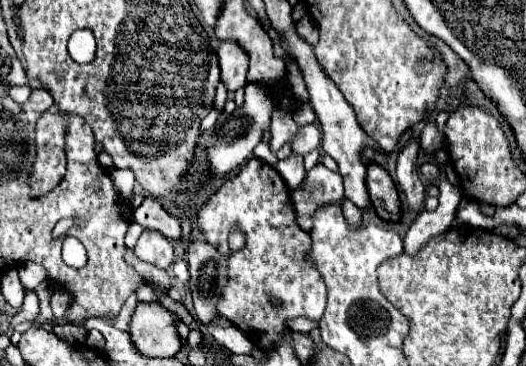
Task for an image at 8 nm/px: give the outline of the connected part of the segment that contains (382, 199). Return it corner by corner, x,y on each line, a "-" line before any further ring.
378,163
368,165
366,187
370,193
370,201
374,209
378,211
378,215
388,221
398,221
398,213
400,213
398,189
382,165

